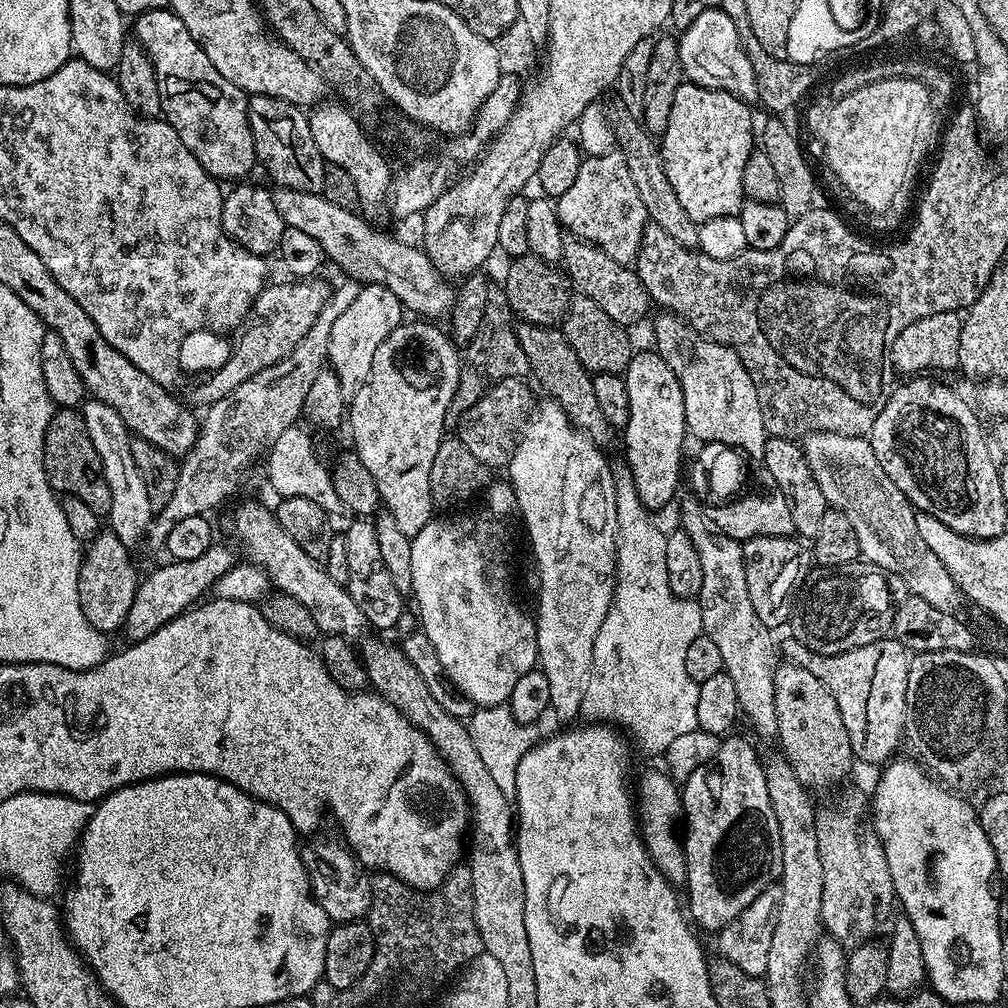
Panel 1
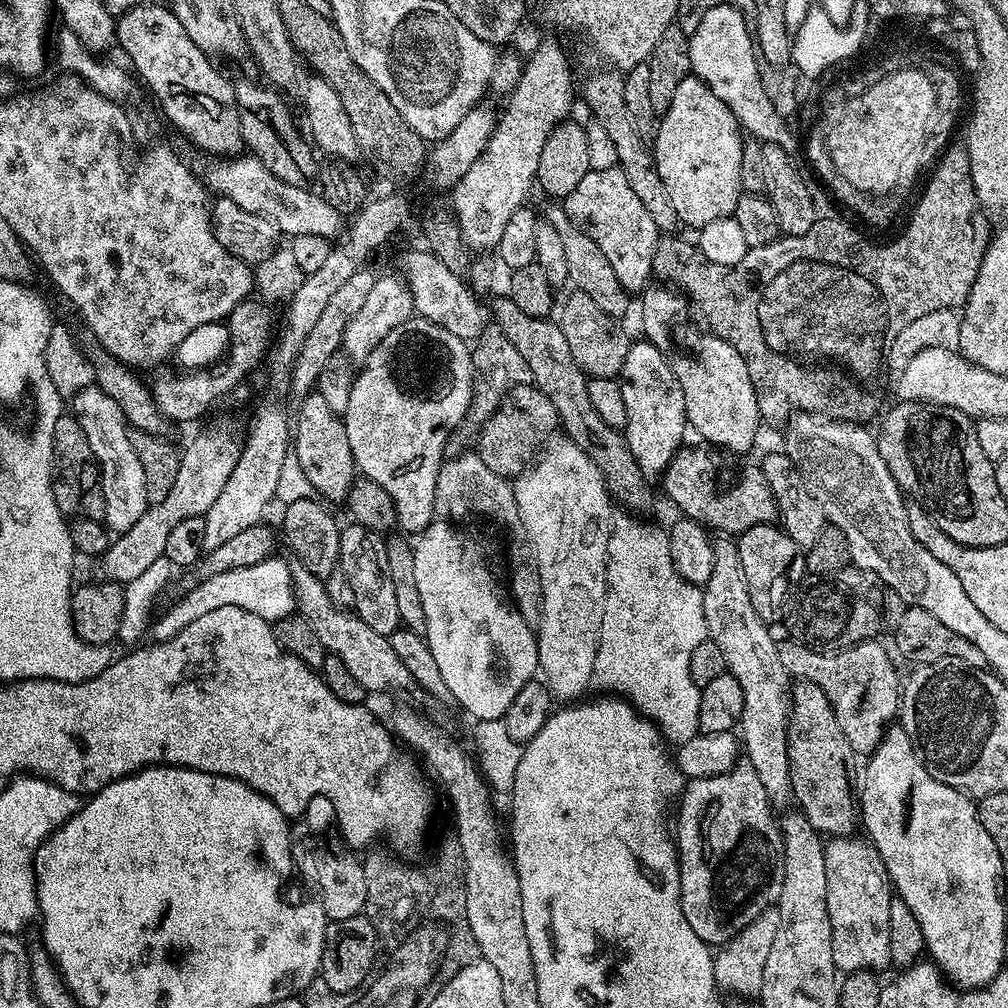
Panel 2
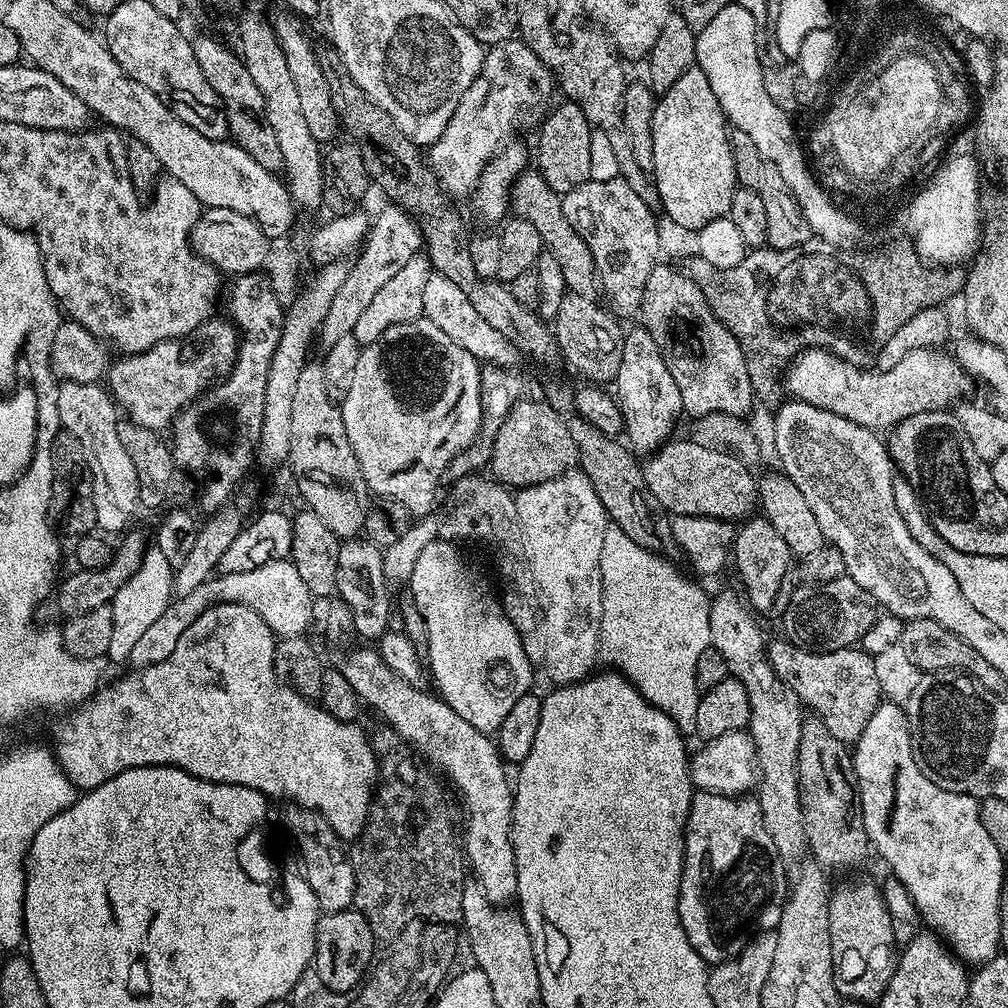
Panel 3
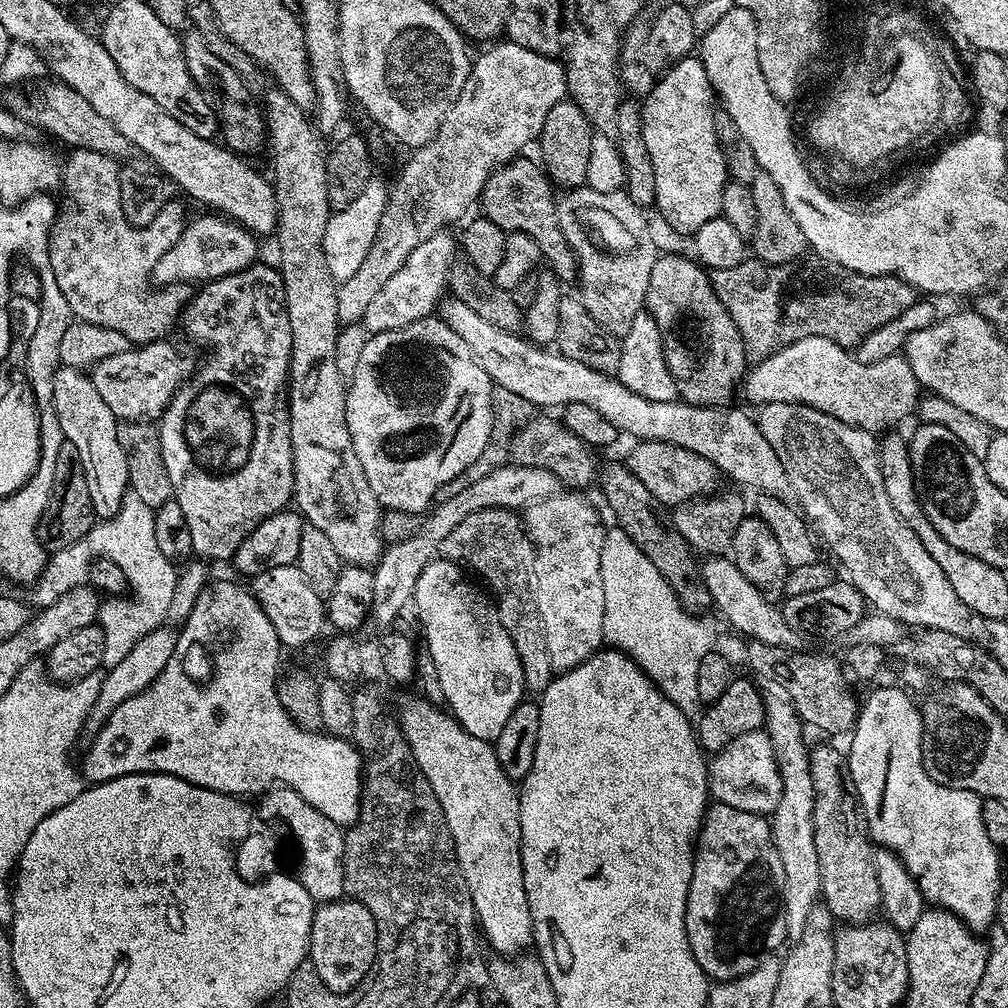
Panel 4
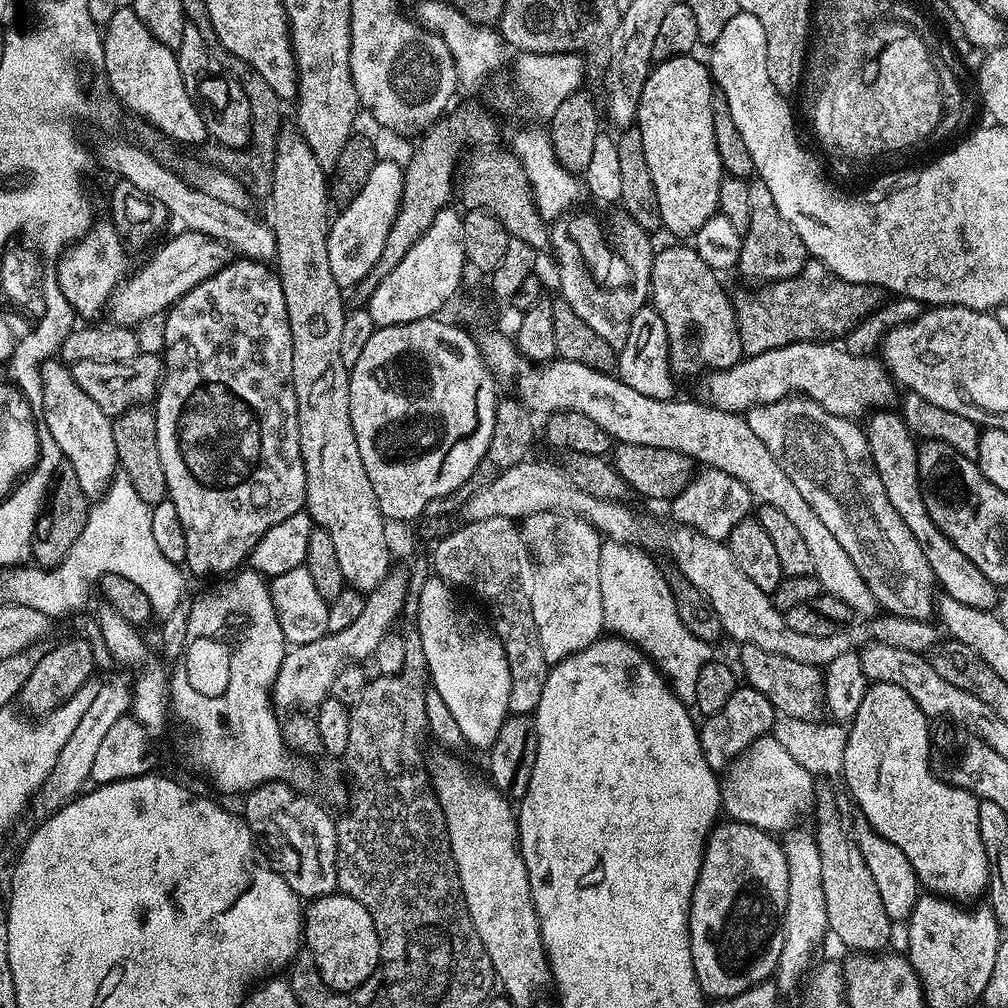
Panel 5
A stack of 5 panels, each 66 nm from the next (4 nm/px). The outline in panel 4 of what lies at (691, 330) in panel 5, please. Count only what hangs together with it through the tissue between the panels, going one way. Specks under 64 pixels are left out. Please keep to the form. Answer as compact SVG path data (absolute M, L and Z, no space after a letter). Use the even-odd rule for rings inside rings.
M657 255L644 299L646 311L652 315L654 322L658 322L666 366L676 383L677 397L685 404L697 404L703 408L728 406L733 403L732 395L735 392L737 395L741 387L750 361L744 352L742 334L738 334L738 326L734 326L734 318L730 318L726 306L722 306L718 294L714 294L711 275L703 264L688 256Z

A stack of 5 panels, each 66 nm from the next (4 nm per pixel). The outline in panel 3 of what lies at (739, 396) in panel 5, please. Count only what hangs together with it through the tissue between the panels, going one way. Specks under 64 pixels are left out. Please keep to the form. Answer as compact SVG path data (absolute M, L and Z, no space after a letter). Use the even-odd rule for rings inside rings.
M810 346L798 352L785 369L782 382L785 391L793 399L806 401L810 405L818 406L820 409L830 410L856 425L869 428L875 432L882 429L890 430L904 421L913 417L914 414L945 411L950 402L961 401L964 394L968 393L974 382L970 375L955 360L953 355L943 353L941 349L915 348L906 354L897 365L886 371L870 368L862 370L860 367L836 356L837 353L825 348Z

